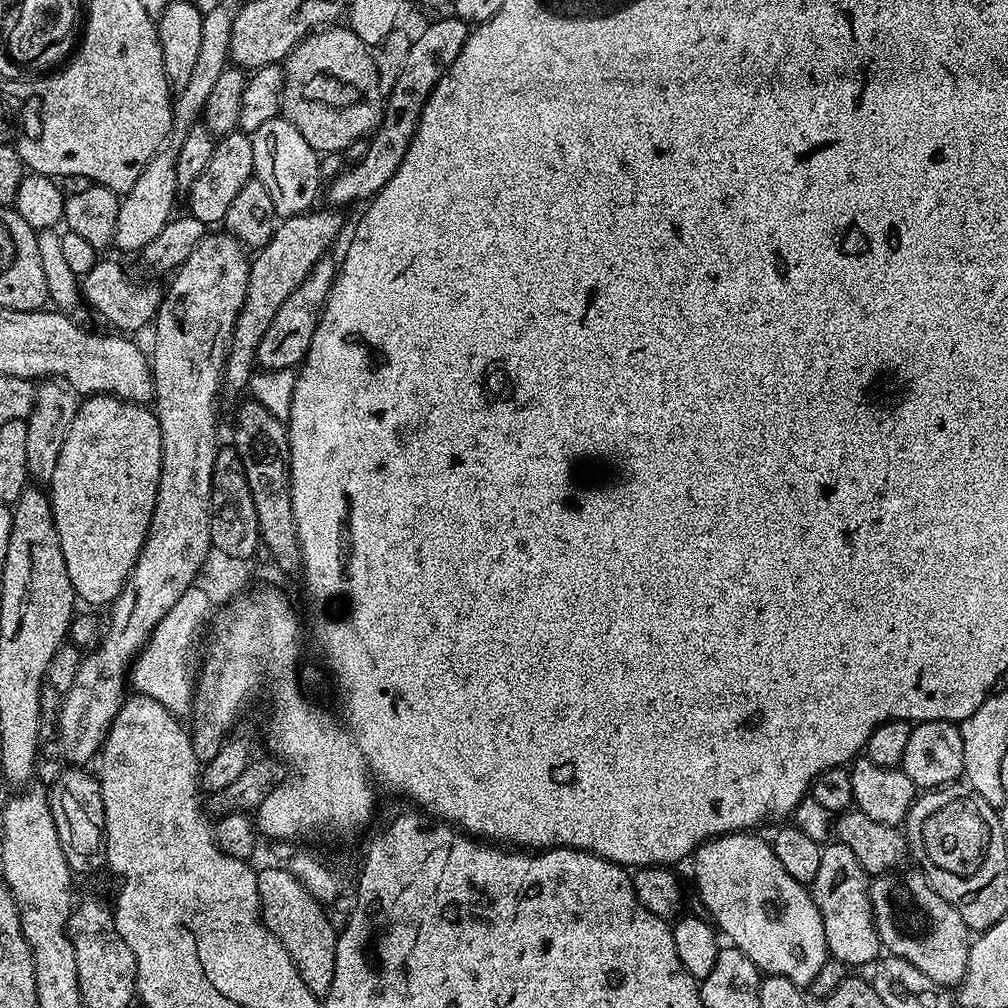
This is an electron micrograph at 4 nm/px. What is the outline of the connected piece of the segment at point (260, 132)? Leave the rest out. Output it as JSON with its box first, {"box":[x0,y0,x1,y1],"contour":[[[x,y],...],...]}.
{"box":[251,115,322,217],"contour":[[[283,115],[270,118],[266,122],[262,122],[262,126],[258,126],[258,130],[251,133],[252,149],[254,150],[254,166],[252,167],[255,179],[262,182],[262,186],[266,186],[266,191],[270,194],[270,198],[274,198],[274,210],[277,217],[297,216],[303,212],[309,211],[313,207],[312,204],[316,199],[321,199],[322,184],[320,188],[320,160],[321,157],[310,146],[310,142],[306,142],[306,138],[302,138],[302,134],[298,134],[298,130],[289,121],[284,119]]]}

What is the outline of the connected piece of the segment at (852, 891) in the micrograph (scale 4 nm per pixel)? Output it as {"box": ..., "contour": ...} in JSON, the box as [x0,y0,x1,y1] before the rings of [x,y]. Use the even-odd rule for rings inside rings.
{"box":[812,842,882,966],"contour":[[[828,842],[820,849],[822,862],[818,874],[812,879],[812,901],[822,914],[822,930],[826,930],[826,946],[831,959],[849,966],[871,965],[881,955],[882,945],[872,913],[870,877],[854,858],[854,850],[839,842]]]}

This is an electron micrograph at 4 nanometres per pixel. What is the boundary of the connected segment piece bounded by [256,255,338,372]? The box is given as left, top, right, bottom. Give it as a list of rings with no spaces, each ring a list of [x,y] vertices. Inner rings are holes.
[[[326,255],[314,262],[314,270],[310,270],[306,282],[302,282],[302,286],[298,286],[298,290],[294,290],[294,294],[290,294],[286,302],[282,302],[282,310],[278,310],[278,315],[274,322],[270,322],[262,342],[258,342],[256,362],[261,369],[277,372],[283,368],[296,368],[303,361],[310,350],[310,342],[314,338],[320,315],[324,313],[332,284],[336,281],[338,264],[332,259],[331,255]]]

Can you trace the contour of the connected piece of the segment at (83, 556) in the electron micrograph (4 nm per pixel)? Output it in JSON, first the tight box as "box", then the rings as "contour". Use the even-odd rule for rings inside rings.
{"box":[50,396,162,605],"contour":[[[89,396],[81,399],[78,414],[74,414],[74,422],[70,422],[70,434],[66,434],[66,442],[62,446],[62,454],[58,454],[58,466],[54,466],[54,478],[50,481],[50,499],[52,501],[52,517],[58,530],[58,538],[62,542],[62,558],[66,558],[66,574],[70,574],[70,582],[74,586],[77,597],[88,604],[111,605],[124,588],[128,575],[138,562],[138,554],[148,537],[150,522],[154,518],[154,502],[158,498],[158,482],[162,470],[162,434],[158,426],[158,418],[151,407],[133,404],[130,400],[120,400],[117,396]]]}

